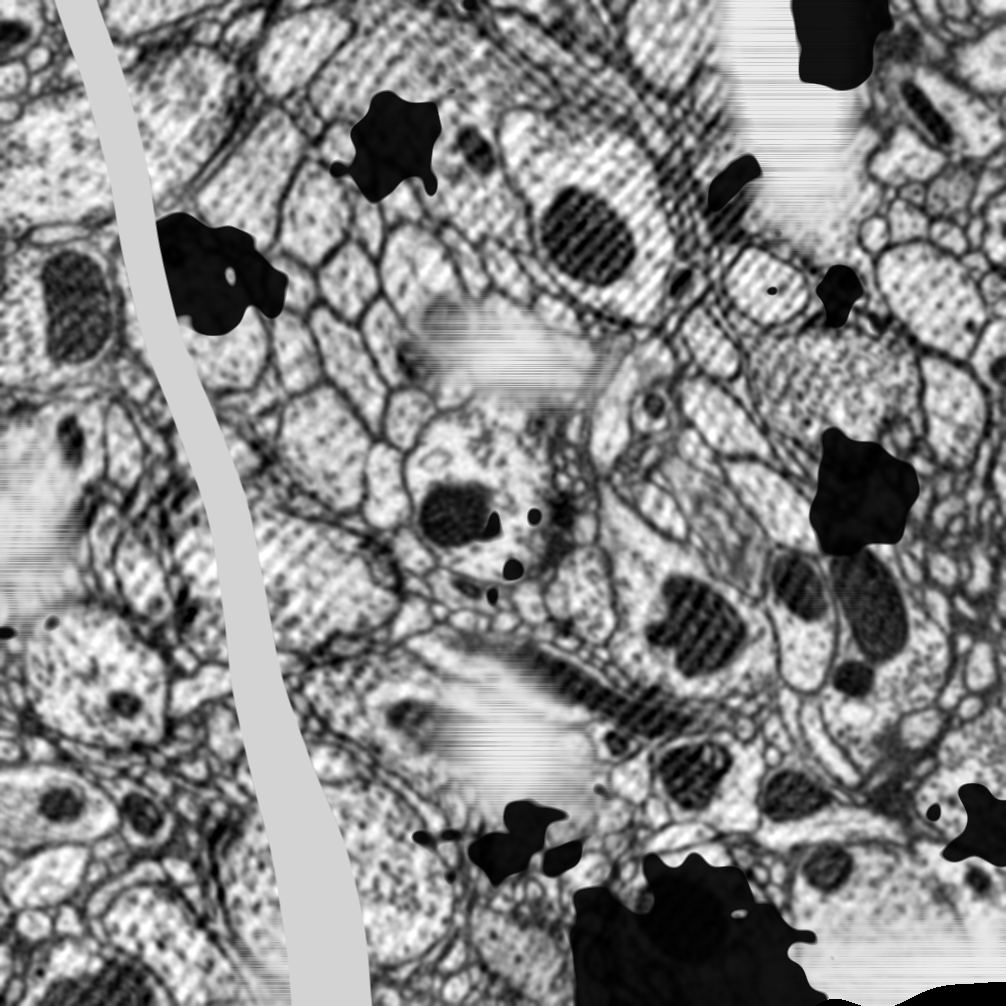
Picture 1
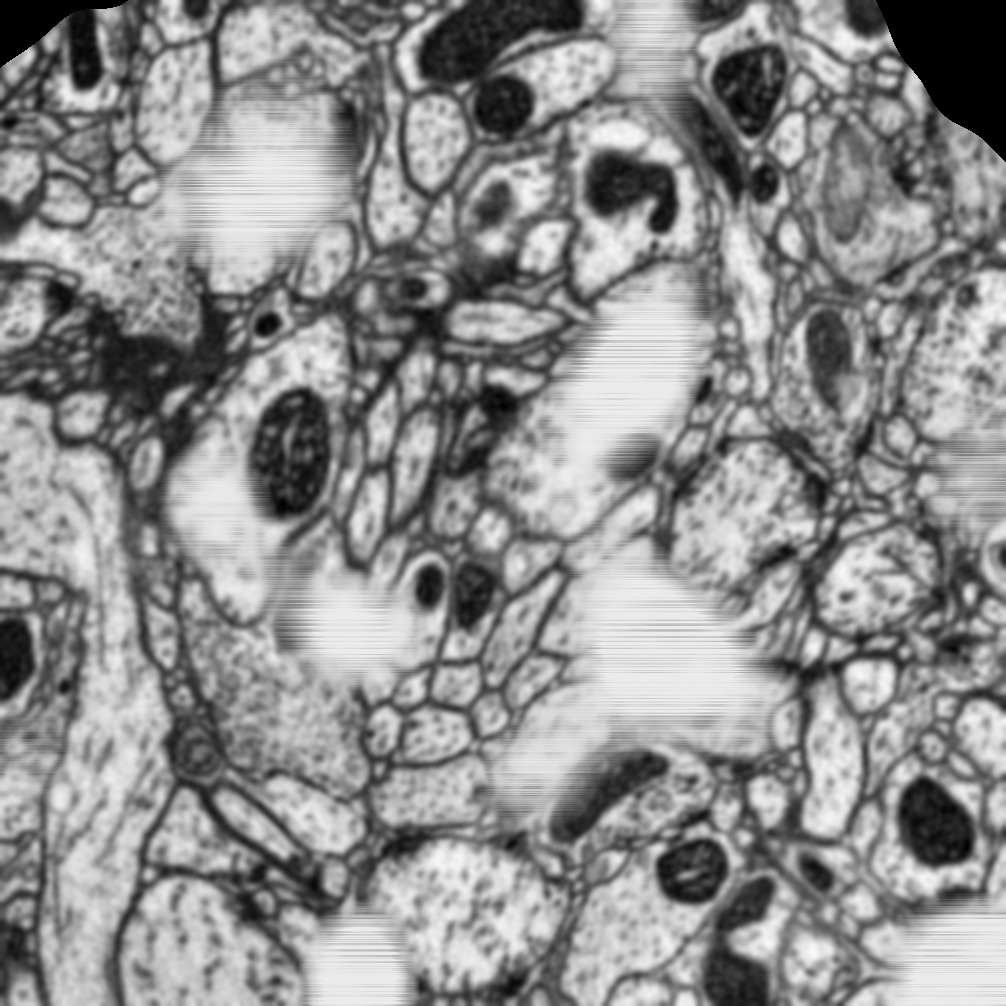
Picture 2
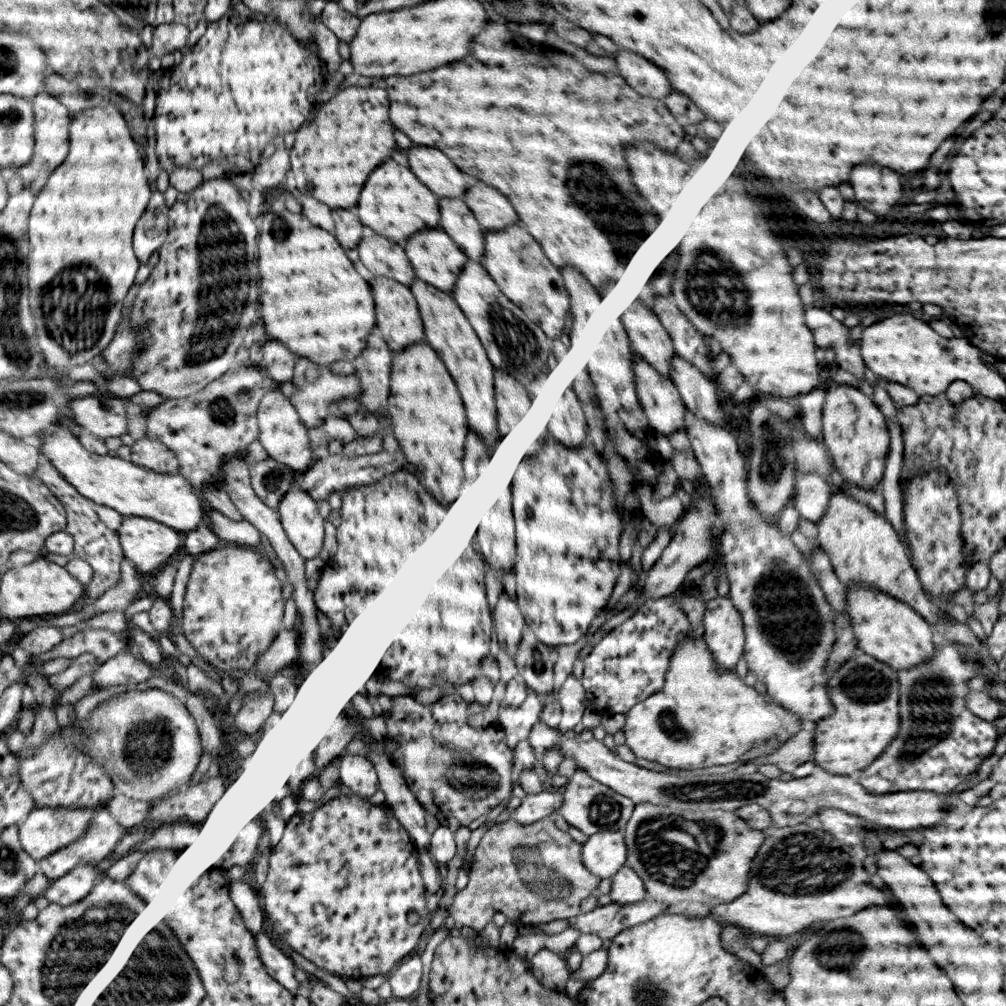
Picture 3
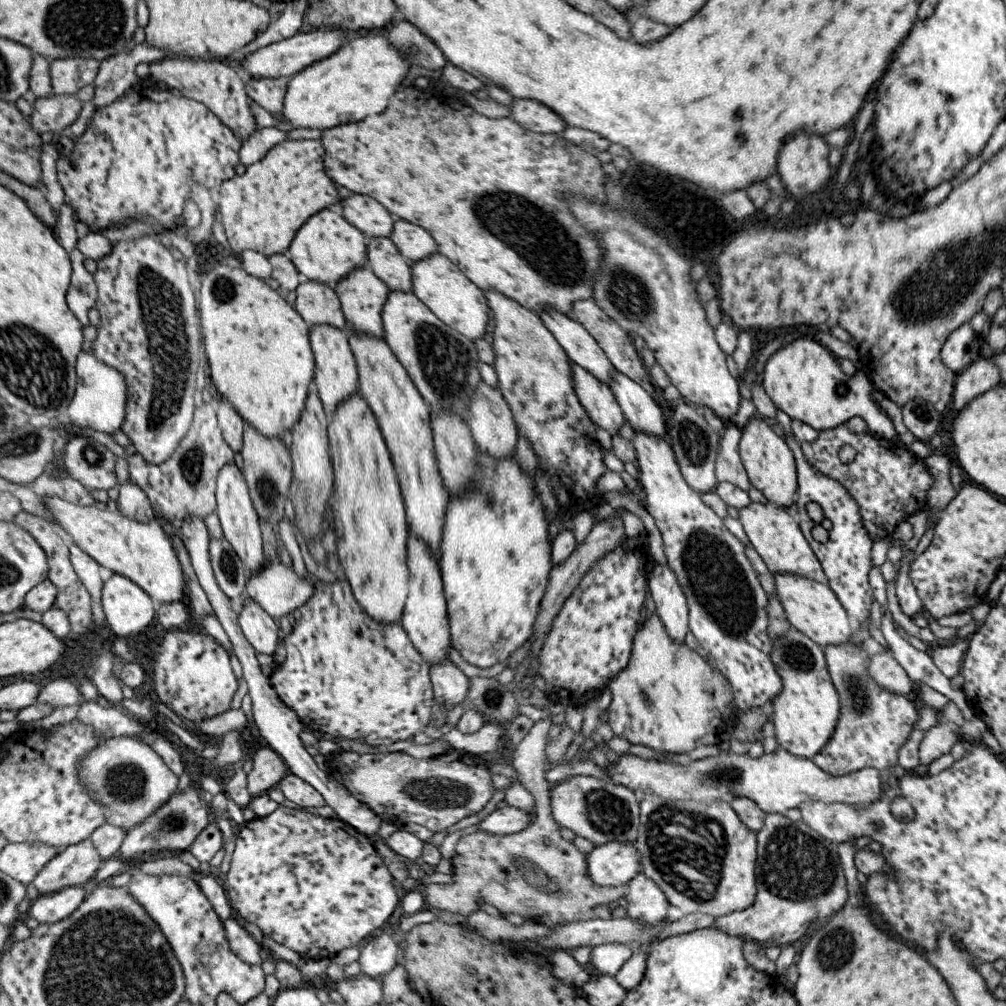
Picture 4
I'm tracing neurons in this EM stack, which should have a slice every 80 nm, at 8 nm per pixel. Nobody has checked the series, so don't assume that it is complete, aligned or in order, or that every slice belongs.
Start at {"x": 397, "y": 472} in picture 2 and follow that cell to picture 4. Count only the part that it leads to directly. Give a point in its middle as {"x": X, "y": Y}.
{"x": 596, "y": 398}

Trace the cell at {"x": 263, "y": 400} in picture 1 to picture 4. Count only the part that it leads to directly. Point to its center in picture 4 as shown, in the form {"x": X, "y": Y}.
{"x": 313, "y": 467}

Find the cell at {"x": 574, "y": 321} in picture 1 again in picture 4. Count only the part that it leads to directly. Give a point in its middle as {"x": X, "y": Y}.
{"x": 642, "y": 413}

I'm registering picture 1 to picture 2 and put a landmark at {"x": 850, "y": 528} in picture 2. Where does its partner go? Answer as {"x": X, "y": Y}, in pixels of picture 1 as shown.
{"x": 168, "y": 687}

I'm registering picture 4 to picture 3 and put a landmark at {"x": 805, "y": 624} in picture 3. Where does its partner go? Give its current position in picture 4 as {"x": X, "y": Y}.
{"x": 734, "y": 586}

